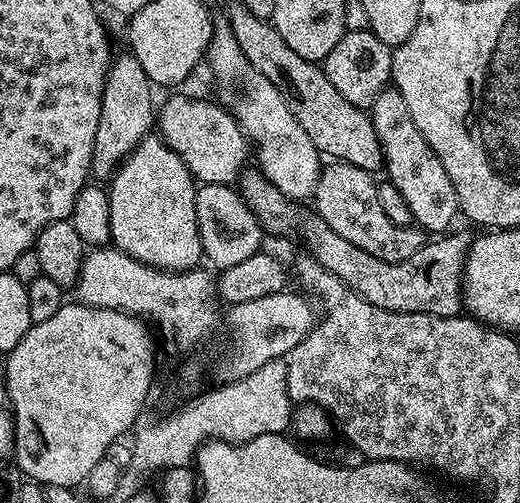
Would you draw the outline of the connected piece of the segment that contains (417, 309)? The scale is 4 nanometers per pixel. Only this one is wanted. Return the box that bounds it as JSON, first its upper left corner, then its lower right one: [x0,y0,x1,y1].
[239,167,470,317]

